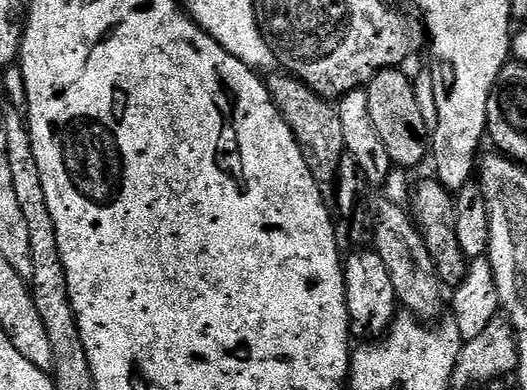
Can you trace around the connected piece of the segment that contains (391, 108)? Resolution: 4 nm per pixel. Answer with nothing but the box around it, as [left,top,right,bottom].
[364,67,432,168]

